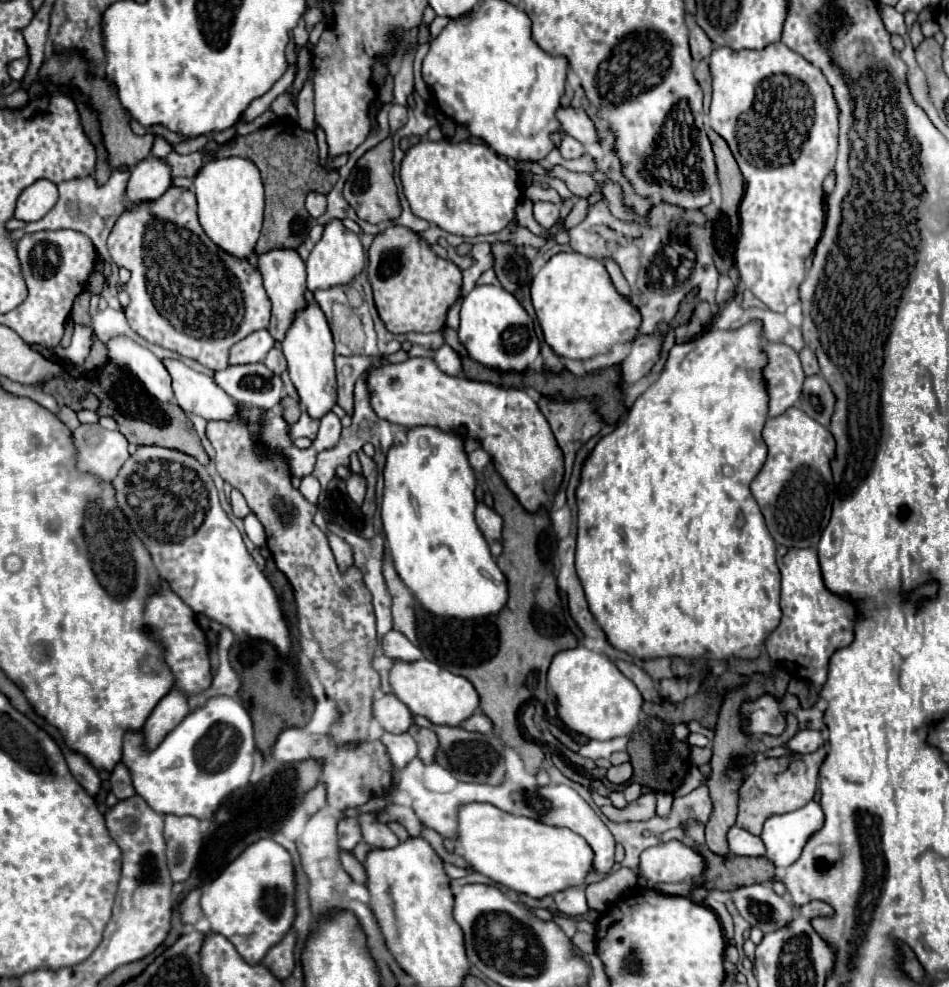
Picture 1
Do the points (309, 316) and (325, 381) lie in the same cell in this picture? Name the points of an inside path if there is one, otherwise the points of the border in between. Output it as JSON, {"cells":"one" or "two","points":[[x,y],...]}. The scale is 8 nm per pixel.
{"cells":"one","points":[[315,334]]}

